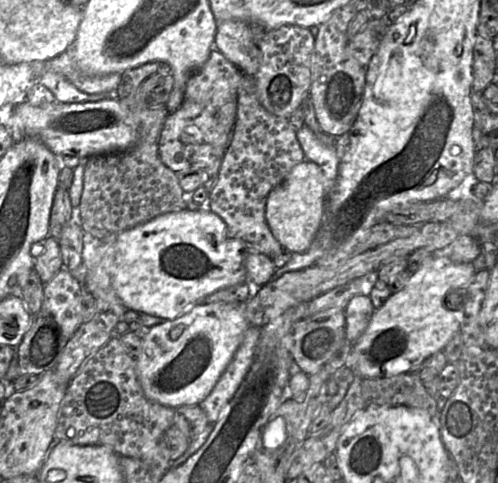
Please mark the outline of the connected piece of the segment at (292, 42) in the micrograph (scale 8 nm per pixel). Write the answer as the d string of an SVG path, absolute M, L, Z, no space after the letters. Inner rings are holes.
M284 25L266 30L258 46L261 53L260 67L253 78L258 99L268 112L279 117L289 118L309 96L314 44L315 37L310 28Z

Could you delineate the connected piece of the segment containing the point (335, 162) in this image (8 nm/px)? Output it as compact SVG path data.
M307 126L297 131L298 142L304 152L305 160L316 163L325 176L325 193L327 198L335 184L340 159L337 155L338 146L322 142Z

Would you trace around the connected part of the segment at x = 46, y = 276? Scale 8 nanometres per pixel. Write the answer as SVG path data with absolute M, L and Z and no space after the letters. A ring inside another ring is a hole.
M50 234L41 242L34 243L31 249L35 256L34 270L44 284L64 269L59 241Z

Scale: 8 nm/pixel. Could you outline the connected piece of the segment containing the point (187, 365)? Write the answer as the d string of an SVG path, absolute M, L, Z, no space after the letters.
M212 302L197 304L175 319L150 327L135 359L145 396L171 408L199 405L234 357L249 326L245 303Z

